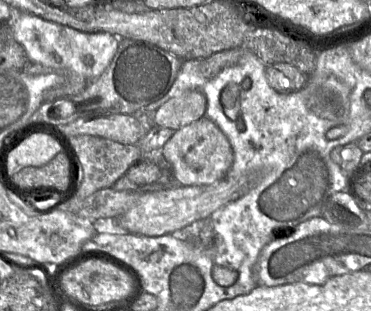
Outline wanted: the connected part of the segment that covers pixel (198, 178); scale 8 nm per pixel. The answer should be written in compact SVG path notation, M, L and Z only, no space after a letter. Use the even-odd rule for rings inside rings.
M206 116L175 130L162 147L161 155L172 166L175 183L183 186L214 184L225 178L234 161L228 138L216 123Z

